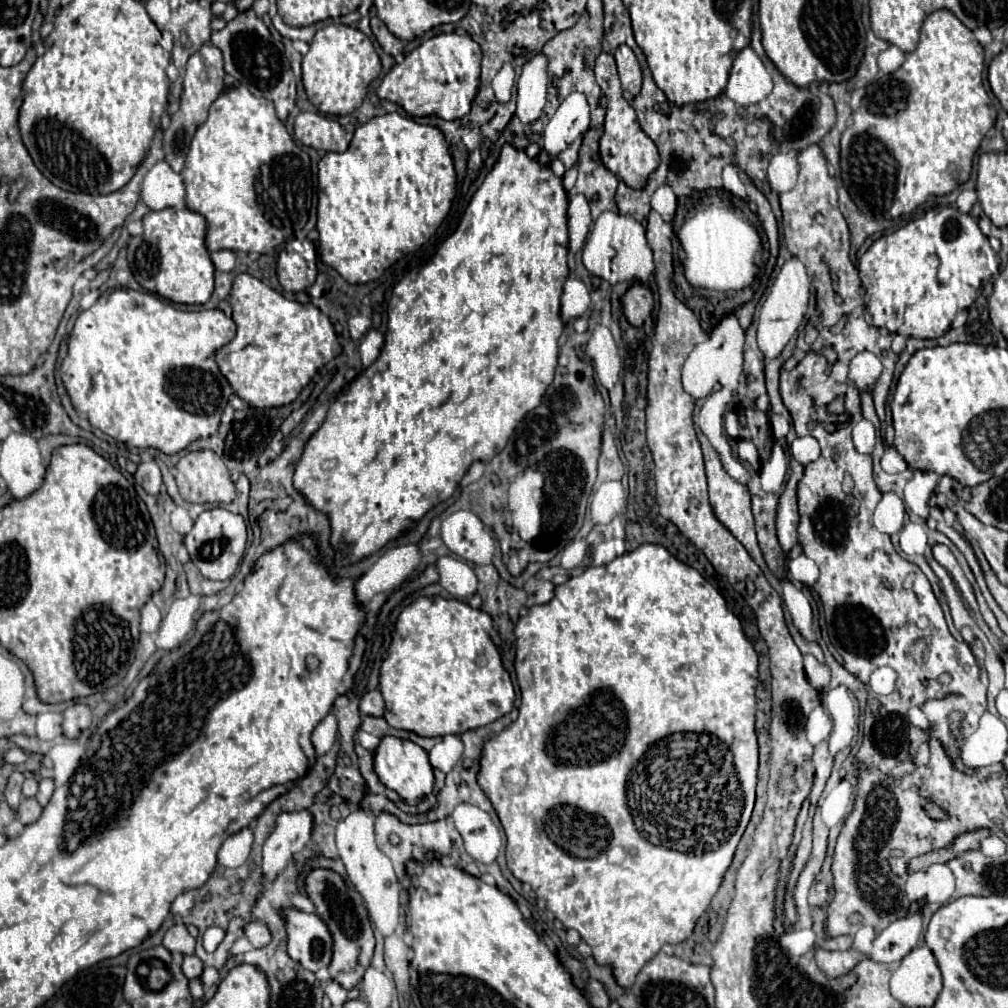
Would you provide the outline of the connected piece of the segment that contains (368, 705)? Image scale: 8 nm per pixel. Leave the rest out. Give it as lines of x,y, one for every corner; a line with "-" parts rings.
378,689
374,691
368,691
362,701
360,701
360,711
366,713
366,715
372,715
372,717
380,717
384,713
384,699
380,695

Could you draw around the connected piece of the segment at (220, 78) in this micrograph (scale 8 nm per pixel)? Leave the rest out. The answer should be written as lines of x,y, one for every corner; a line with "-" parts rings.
212,45
200,47
186,63
186,77
184,77
184,91
180,99
180,109
170,117
170,125
164,131
164,161
180,173
184,167
184,159
192,141
192,135
196,129
206,121
208,117
208,107
212,101
222,93
224,89
224,69
222,69
222,51

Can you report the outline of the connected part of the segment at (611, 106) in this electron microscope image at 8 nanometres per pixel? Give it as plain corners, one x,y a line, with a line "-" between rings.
600,53
598,55
594,75
596,75
596,83
602,87
602,93
604,93
606,101
608,101
606,103
604,133
600,137
602,163
614,175
618,175
628,187
640,189
640,187
644,187
646,179
654,173
654,169
660,165
658,149
656,149
654,141
650,141
650,137
638,125
638,117
636,117
636,111
632,109
632,105
622,97
622,85
620,85
620,79
618,79
614,57
610,53

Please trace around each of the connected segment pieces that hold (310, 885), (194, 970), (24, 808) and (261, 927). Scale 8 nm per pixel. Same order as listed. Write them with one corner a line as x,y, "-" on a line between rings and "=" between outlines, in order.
312,869
304,879
304,889
308,899
316,907
316,915
326,923
328,931
332,933
334,953
328,967
332,979
338,981
344,989
356,987
358,979
362,979
362,973
370,965
374,953
372,921
368,919
368,911
362,901
362,895
350,889
346,881
332,869
=
190,955
190,957
184,957
184,963
182,963
182,971
188,979
198,979
204,971
204,965
202,961
198,961
196,955
=
32,797
32,799
24,799
22,803
20,803
20,807
18,807
18,819
24,823
24,825
30,825
30,823
34,823
38,817
40,817
40,813
42,813
42,807
40,807
40,803
=
250,921
250,925
246,925
244,929
244,935
248,937
248,941
254,945
254,947
264,947
270,943
270,931
264,923
260,921

